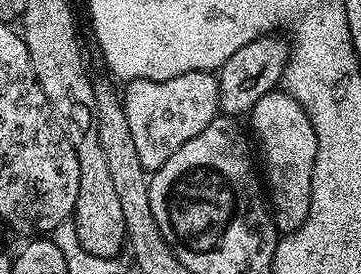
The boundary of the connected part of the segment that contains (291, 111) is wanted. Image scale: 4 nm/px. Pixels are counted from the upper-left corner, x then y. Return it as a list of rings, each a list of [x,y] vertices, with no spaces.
[[[272,91],[257,99],[249,120],[258,156],[259,153],[263,156],[263,165],[267,168],[265,185],[266,188],[267,185],[271,188],[269,212],[275,228],[283,235],[292,233],[294,229],[301,227],[301,223],[305,223],[309,213],[313,163],[317,157],[317,137],[313,125],[309,115],[305,115],[301,103],[297,103],[297,99],[290,97],[286,91]]]

